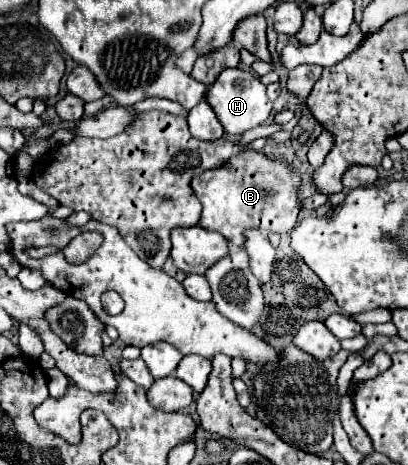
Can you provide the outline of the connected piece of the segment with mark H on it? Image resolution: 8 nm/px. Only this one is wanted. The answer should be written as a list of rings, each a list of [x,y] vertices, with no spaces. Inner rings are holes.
[[[225,69],[219,75],[219,79],[207,89],[205,99],[211,103],[213,111],[217,113],[217,119],[221,121],[225,133],[233,137],[239,137],[247,129],[263,125],[271,115],[271,101],[265,93],[265,85],[253,73],[243,69]]]

